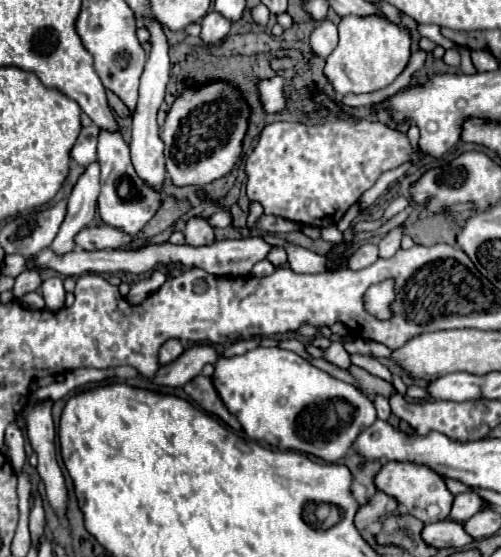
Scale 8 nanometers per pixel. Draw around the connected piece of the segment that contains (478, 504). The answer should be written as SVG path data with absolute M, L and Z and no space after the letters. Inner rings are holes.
M465 492L465 494L457 494L453 500L453 508L449 512L449 518L453 522L465 522L467 518L471 518L473 514L477 514L483 508L483 498L479 498L473 492Z

